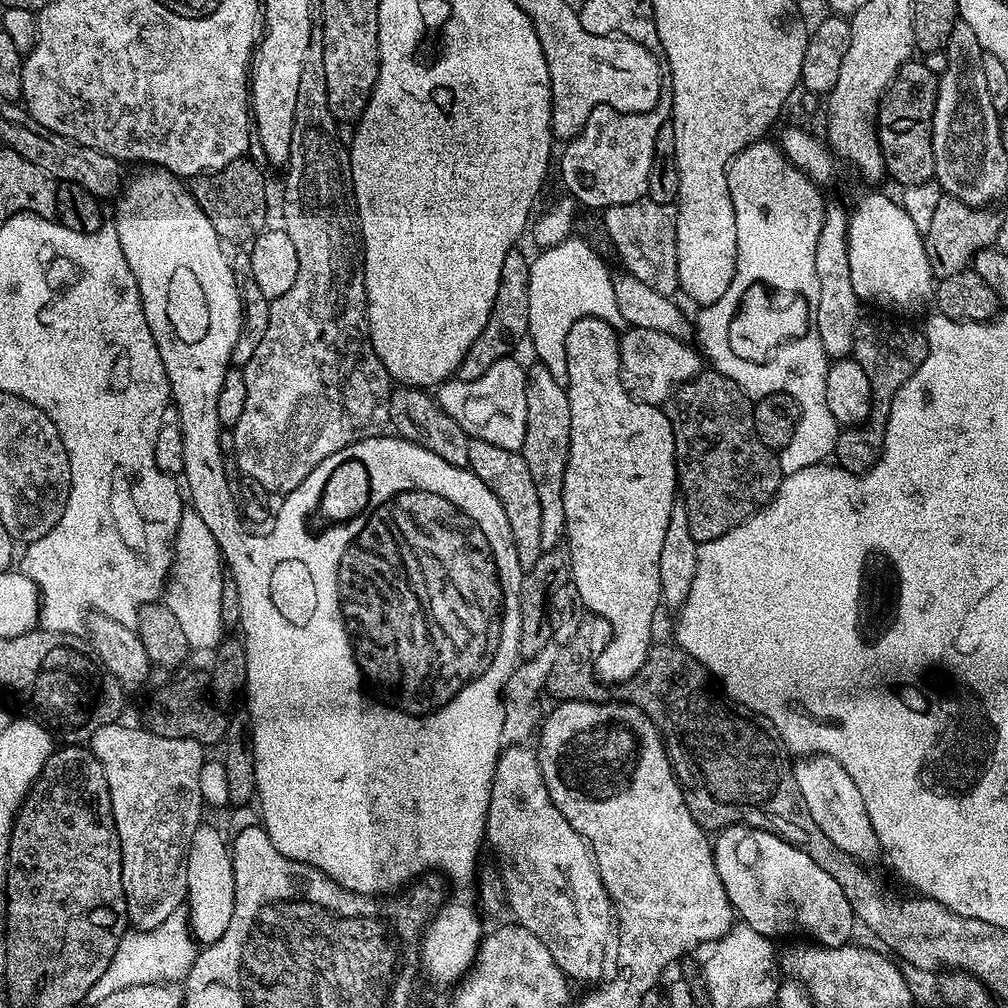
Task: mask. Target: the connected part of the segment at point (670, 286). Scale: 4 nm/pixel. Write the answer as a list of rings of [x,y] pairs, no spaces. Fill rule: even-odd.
[[[647,198],[634,202],[615,204],[603,209],[604,228],[616,247],[616,252],[629,264],[631,271],[645,280],[651,288],[657,288],[664,296],[672,296],[679,289],[678,270],[676,269],[676,212],[672,204],[659,204]]]

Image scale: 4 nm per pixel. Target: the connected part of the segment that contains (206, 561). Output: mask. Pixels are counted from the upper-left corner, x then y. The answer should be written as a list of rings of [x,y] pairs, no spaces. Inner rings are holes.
[[[185,510],[176,527],[172,566],[166,579],[166,603],[182,625],[182,634],[186,634],[189,649],[212,650],[220,643],[225,631],[222,620],[222,588],[225,581],[226,565],[214,534],[210,534],[206,522],[196,511]]]

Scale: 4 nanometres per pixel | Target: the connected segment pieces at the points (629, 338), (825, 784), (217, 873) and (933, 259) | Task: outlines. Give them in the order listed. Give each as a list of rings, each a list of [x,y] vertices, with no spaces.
[[[629,327],[627,331],[620,336],[620,374],[635,400],[663,405],[675,388],[702,371],[701,353],[695,347],[687,348],[681,337],[645,328]]]
[[[808,754],[797,759],[792,769],[798,790],[802,790],[802,798],[806,798],[806,810],[810,810],[822,834],[826,834],[826,838],[830,838],[838,850],[861,862],[869,862],[876,855],[881,855],[880,839],[870,822],[870,814],[866,814],[866,802],[862,802],[862,793],[858,791],[858,786],[854,786],[854,778],[846,774],[842,762],[833,756]]]
[[[201,822],[194,830],[194,837],[191,839],[190,850],[187,856],[187,907],[190,906],[188,913],[188,923],[191,935],[203,945],[212,944],[225,933],[230,924],[230,917],[233,914],[234,906],[234,882],[236,876],[233,874],[233,862],[231,851],[221,832],[208,822]]]
[[[941,195],[930,221],[930,230],[922,234],[933,277],[943,278],[955,272],[965,271],[975,261],[979,252],[996,244],[1001,213],[991,212],[992,210],[988,206],[974,208],[953,196]]]

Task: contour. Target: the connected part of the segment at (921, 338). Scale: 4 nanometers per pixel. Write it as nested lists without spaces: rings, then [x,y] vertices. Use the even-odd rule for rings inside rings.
[[[864,320],[857,323],[852,331],[851,355],[866,370],[872,391],[872,409],[867,420],[859,426],[848,426],[839,433],[835,455],[840,455],[839,463],[848,470],[867,470],[876,463],[884,448],[886,422],[890,418],[890,406],[898,390],[916,373],[918,366],[926,358],[928,341],[925,333],[908,324],[896,320]]]

